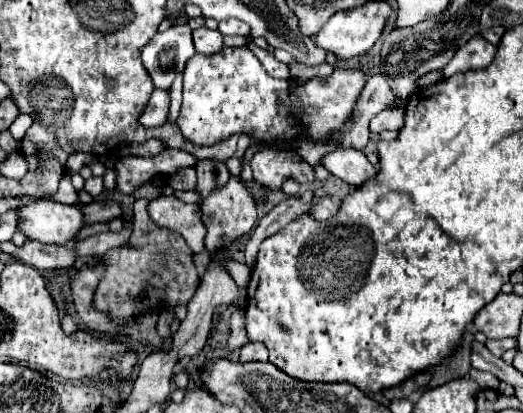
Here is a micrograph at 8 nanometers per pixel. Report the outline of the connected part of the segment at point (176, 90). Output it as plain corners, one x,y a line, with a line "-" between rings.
177,73
170,89
170,109
168,120
175,122
182,103
183,74

